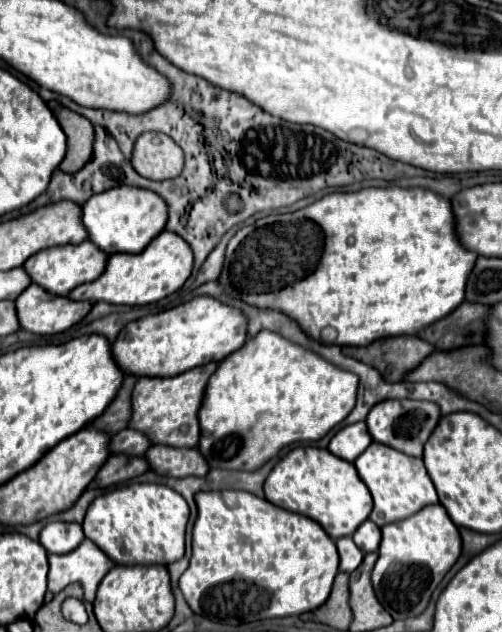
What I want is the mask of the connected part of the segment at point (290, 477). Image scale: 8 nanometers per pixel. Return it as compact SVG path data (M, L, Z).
M295 447L291 449L265 479L265 499L273 505L311 517L317 521L333 539L353 535L355 529L369 517L373 499L369 489L359 479L353 463L343 461L317 447Z

